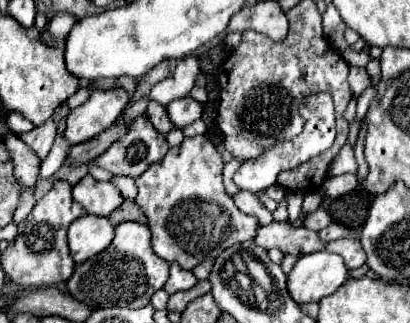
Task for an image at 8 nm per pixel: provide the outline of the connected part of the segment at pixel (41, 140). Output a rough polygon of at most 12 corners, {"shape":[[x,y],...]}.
{"shape":[[68,104],[56,106],[46,122],[26,134],[16,134],[38,154],[48,156],[58,124],[70,112]]}

